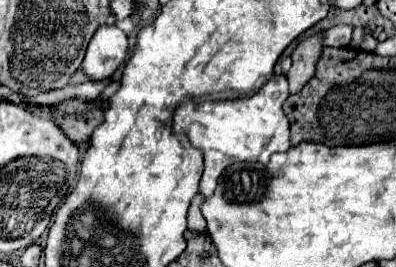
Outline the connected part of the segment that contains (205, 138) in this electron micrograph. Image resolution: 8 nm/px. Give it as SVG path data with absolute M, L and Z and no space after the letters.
M284 74L272 76L254 96L242 98L242 100L228 100L228 102L204 102L204 104L192 104L184 102L174 112L172 128L176 134L188 134L190 142L204 152L204 174L200 180L200 194L212 196L218 176L234 162L268 162L274 152L286 152L290 148L290 126L288 118L282 112L282 104L288 98L288 80Z

